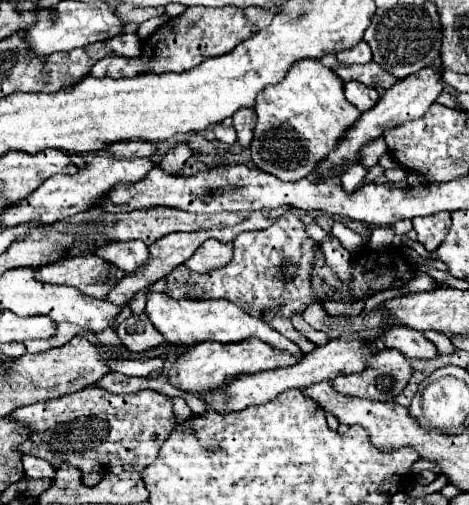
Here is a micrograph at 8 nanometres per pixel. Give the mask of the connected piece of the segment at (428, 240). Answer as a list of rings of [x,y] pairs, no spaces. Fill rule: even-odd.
[[[436,213],[428,217],[418,217],[412,221],[418,233],[418,243],[424,245],[428,253],[432,253],[436,251],[436,247],[440,247],[440,241],[446,239],[446,233],[450,227],[450,213]]]

